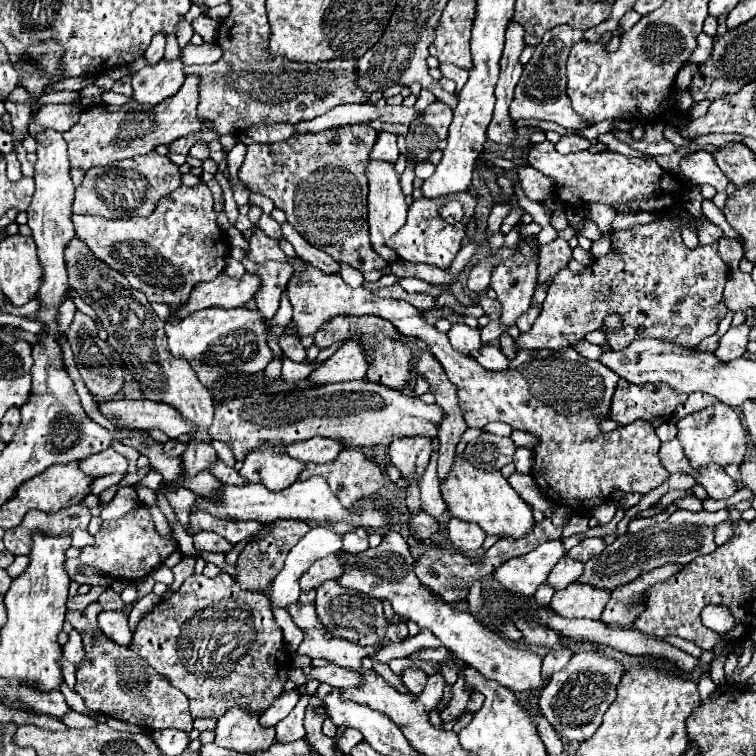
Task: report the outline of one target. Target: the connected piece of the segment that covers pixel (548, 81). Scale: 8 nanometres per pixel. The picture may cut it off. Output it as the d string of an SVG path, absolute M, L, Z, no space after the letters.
M556 26L554 30L548 30L542 38L542 42L534 48L534 54L530 58L532 68L524 68L522 78L516 86L516 96L510 104L510 114L514 120L552 120L560 124L566 130L582 130L588 128L588 122L584 122L570 106L566 96L566 58L570 54L572 44L582 40L582 30L576 30L572 26Z

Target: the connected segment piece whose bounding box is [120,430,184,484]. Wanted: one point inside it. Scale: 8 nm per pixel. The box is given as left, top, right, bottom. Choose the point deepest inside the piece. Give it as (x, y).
(169, 467)

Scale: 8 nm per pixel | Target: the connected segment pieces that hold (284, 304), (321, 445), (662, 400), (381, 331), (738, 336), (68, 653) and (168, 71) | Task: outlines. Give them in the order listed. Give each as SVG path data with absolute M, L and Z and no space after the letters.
M282 294L278 312L272 320L268 320L268 324L270 326L286 326L290 322L290 318L292 318L292 306L289 299L286 298L286 294Z
M314 436L306 442L298 442L292 446L284 446L284 450L292 458L298 458L302 462L318 462L318 464L336 460L344 448L346 446L342 442L336 442L332 438L320 438L320 436Z
M620 380L612 398L612 420L622 426L634 420L646 420L656 428L670 420L676 406L684 400L684 394L676 394L666 384L630 384Z
M356 316L356 318L332 318L332 322L328 322L328 326L322 326L314 338L316 338L316 346L320 348L328 348L330 344L340 342L344 338L360 340L370 362L368 380L398 390L398 388L404 388L410 380L410 360L412 360L410 348L398 342L398 334L400 332L394 330L394 326L388 320L382 320L376 316Z
M740 324L740 326L732 326L720 340L720 346L718 350L714 352L716 358L728 362L728 360L734 360L734 358L740 358L744 352L746 352L746 344L748 344L748 324Z
M70 630L68 632L68 642L62 648L62 652L64 652L64 658L70 660L74 666L80 664L82 656L84 656L84 648L82 648L82 638L80 638L78 630Z
M182 58L160 60L156 66L132 72L130 82L134 88L134 100L140 104L160 104L180 90L184 78Z

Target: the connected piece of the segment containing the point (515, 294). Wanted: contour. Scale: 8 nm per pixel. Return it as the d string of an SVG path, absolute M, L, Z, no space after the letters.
M520 240L520 250L516 250L516 258L508 262L500 262L492 274L490 286L496 290L498 300L502 304L502 328L506 332L508 324L514 324L520 314L524 314L536 290L536 274L538 274L538 246L532 240Z

